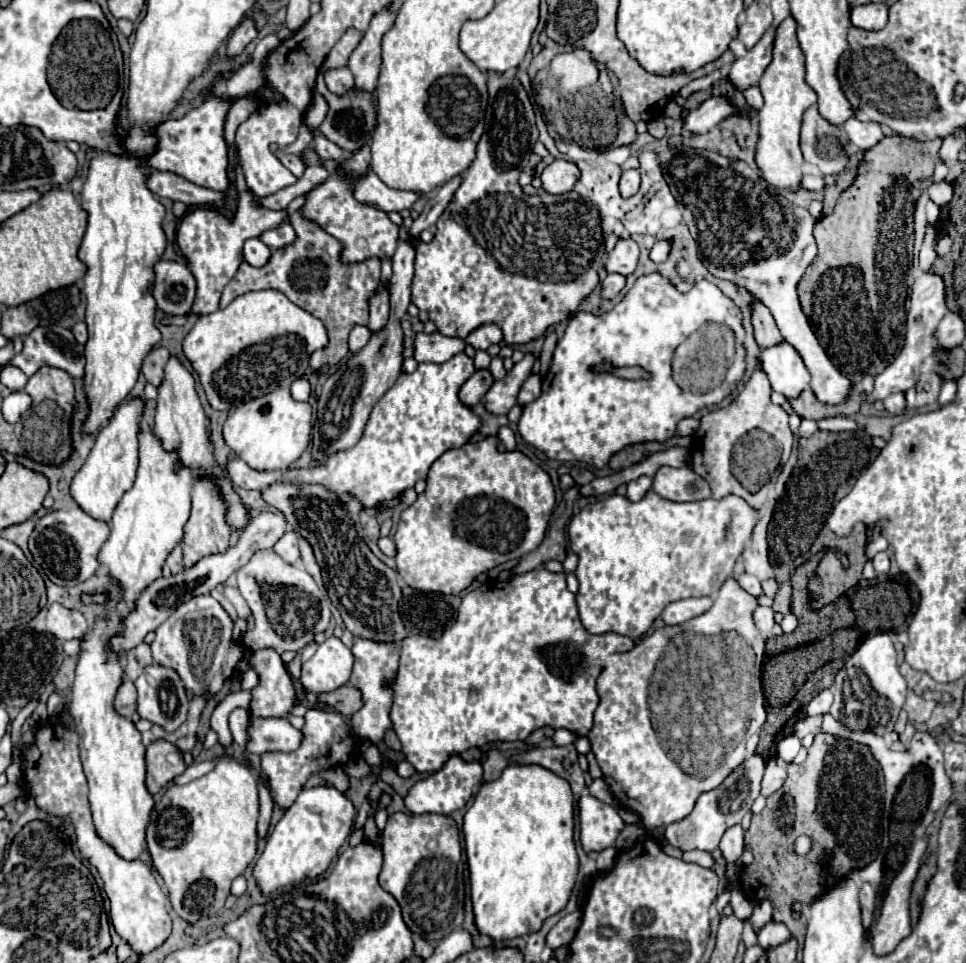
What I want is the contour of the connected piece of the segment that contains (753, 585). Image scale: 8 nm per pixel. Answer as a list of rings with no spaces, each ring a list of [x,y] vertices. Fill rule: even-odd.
[[[739,570],[739,572],[735,572],[735,578],[741,582],[741,586],[743,586],[749,594],[753,594],[753,596],[761,596],[761,594],[763,594],[761,582],[759,582],[755,576],[751,576],[751,574]]]

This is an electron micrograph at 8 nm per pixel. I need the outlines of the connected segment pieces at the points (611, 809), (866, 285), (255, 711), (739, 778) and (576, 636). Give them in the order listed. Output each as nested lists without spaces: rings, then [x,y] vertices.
[[[589,792],[579,798],[579,830],[585,852],[601,852],[615,844],[617,836],[625,828],[625,822],[617,814],[615,806],[609,806]]]
[[[897,134],[891,138],[883,138],[877,146],[865,152],[859,164],[857,178],[839,196],[835,212],[817,220],[813,236],[817,240],[819,252],[797,284],[801,310],[807,316],[817,340],[825,348],[831,362],[843,374],[847,374],[855,390],[851,390],[841,404],[821,404],[815,394],[805,390],[801,398],[795,398],[791,402],[793,410],[801,418],[821,420],[829,416],[857,414],[861,398],[861,390],[857,390],[857,384],[863,380],[865,374],[879,374],[881,370],[885,370],[899,354],[905,340],[905,300],[913,286],[913,210],[917,198],[923,194],[923,184],[933,176],[939,146],[941,140],[915,142]]]
[[[257,650],[253,670],[259,676],[255,688],[251,688],[251,714],[255,718],[285,716],[295,704],[295,686],[291,682],[285,664],[275,650]]]
[[[755,754],[749,760],[745,760],[737,770],[733,770],[733,774],[729,774],[729,778],[725,778],[725,782],[719,788],[701,794],[693,812],[687,818],[683,818],[681,822],[669,824],[663,832],[665,840],[683,852],[685,850],[713,852],[719,846],[723,832],[729,826],[739,824],[741,818],[745,816],[745,812],[751,810],[751,804],[755,802],[755,798],[759,796],[759,790],[761,790],[763,770],[765,770],[765,762],[761,756]]]
[[[537,568],[537,570],[531,570],[529,574],[519,574],[517,578],[509,578],[503,582],[499,582],[499,580],[485,582],[479,588],[475,588],[463,596],[455,624],[451,628],[445,628],[441,638],[435,640],[429,636],[413,634],[403,640],[401,662],[399,662],[397,682],[395,682],[395,702],[391,708],[393,728],[403,744],[403,754],[415,766],[417,772],[437,772],[453,754],[463,754],[469,748],[481,748],[481,746],[485,746],[489,742],[497,742],[497,740],[501,740],[501,742],[503,740],[525,740],[533,730],[543,728],[543,726],[551,726],[555,730],[565,728],[565,730],[573,732],[577,738],[587,736],[593,726],[593,712],[599,704],[595,682],[605,668],[607,656],[611,656],[615,652],[629,652],[629,650],[633,650],[633,646],[635,646],[635,642],[627,636],[621,636],[621,634],[595,636],[595,634],[589,634],[581,626],[581,620],[577,614],[577,604],[575,604],[575,594],[569,592],[567,584],[565,584],[565,572],[555,574],[555,572],[549,572],[547,568]]]

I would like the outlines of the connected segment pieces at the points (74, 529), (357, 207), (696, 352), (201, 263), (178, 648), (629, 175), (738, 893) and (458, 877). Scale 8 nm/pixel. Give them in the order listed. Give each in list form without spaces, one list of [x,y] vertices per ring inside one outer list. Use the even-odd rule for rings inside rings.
[[[79,506],[71,510],[55,510],[47,512],[37,520],[33,534],[29,536],[29,550],[33,554],[35,564],[45,572],[45,576],[57,586],[75,586],[93,576],[99,568],[97,554],[103,542],[109,538],[109,524],[97,522],[89,514],[85,514]]]
[[[363,146],[357,154],[351,154],[351,158],[345,160],[345,164],[343,164],[343,168],[347,170],[349,176],[331,172],[329,182],[325,182],[325,186],[317,186],[317,190],[311,190],[307,194],[307,204],[303,206],[305,218],[317,222],[325,232],[335,236],[343,244],[343,254],[341,254],[343,262],[361,262],[371,256],[377,256],[377,258],[393,256],[397,242],[399,242],[399,226],[393,224],[383,210],[357,202],[349,190],[351,178],[365,174],[365,170],[369,168],[369,162],[371,162],[369,146]],[[361,238],[363,238],[363,248],[357,246],[357,240],[361,240]]]
[[[659,272],[639,276],[627,296],[607,314],[593,316],[589,312],[577,312],[569,320],[565,336],[557,342],[551,370],[543,378],[543,394],[535,402],[523,406],[523,416],[517,424],[521,438],[547,458],[561,462],[585,462],[595,468],[607,466],[609,458],[629,444],[643,440],[669,440],[675,434],[679,420],[719,404],[729,392],[737,388],[745,372],[747,356],[741,320],[743,314],[739,306],[735,306],[731,298],[727,298],[715,284],[707,280],[697,282],[691,292],[681,294],[669,282],[669,278],[661,276]],[[599,362],[613,362],[615,366],[641,366],[649,372],[649,378],[623,380],[613,374],[591,372],[591,368]],[[731,364],[737,366],[735,384],[731,384],[731,388],[717,390],[727,380]]]
[[[249,192],[239,194],[237,214],[231,220],[213,208],[189,210],[177,228],[177,244],[197,280],[197,298],[191,312],[195,314],[215,312],[219,308],[219,298],[225,284],[235,276],[239,264],[243,262],[243,242],[247,238],[261,234],[261,230],[267,230],[269,226],[277,226],[277,222],[283,222],[285,218],[287,218],[285,210],[273,212],[261,210],[261,206],[253,206],[253,196]]]
[[[197,596],[189,602],[181,604],[157,630],[155,640],[151,644],[153,660],[161,666],[173,666],[181,680],[185,682],[185,690],[191,696],[203,694],[205,690],[213,696],[221,690],[223,682],[233,676],[237,662],[245,654],[243,644],[235,644],[231,638],[233,622],[221,604],[211,596]]]
[[[625,170],[623,176],[621,176],[621,182],[619,182],[621,196],[623,198],[631,198],[639,190],[639,184],[641,184],[639,170]]]
[[[735,888],[735,890],[731,892],[731,908],[733,908],[733,914],[735,914],[739,920],[749,922],[751,912],[753,912],[753,900],[751,900],[741,888]]]
[[[391,814],[383,830],[381,848],[385,864],[379,884],[397,898],[411,932],[437,942],[459,928],[463,920],[465,884],[461,872],[459,830],[455,820],[443,814]]]

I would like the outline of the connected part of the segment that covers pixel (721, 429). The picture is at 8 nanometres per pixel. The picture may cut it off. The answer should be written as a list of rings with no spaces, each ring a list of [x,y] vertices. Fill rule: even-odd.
[[[757,366],[757,370],[753,372],[753,376],[749,378],[749,382],[745,384],[743,392],[727,406],[727,408],[719,408],[719,410],[713,410],[709,414],[705,414],[701,418],[701,426],[699,426],[699,432],[697,432],[697,440],[693,440],[693,450],[691,450],[691,468],[701,474],[711,490],[713,490],[713,498],[723,498],[723,496],[729,496],[729,494],[735,494],[735,496],[741,496],[751,508],[755,510],[761,510],[765,500],[767,500],[767,486],[763,486],[759,492],[751,494],[747,492],[731,474],[731,468],[729,468],[729,462],[731,462],[731,452],[733,452],[733,446],[735,442],[747,434],[749,430],[753,428],[759,428],[767,434],[771,434],[775,440],[781,442],[781,448],[783,448],[783,454],[781,454],[781,466],[787,462],[789,454],[791,454],[791,446],[793,446],[793,434],[789,430],[789,416],[787,412],[781,408],[781,406],[775,406],[771,400],[769,400],[769,394],[771,394],[771,386],[769,386],[769,380],[765,378],[765,372],[761,370],[761,366]]]

